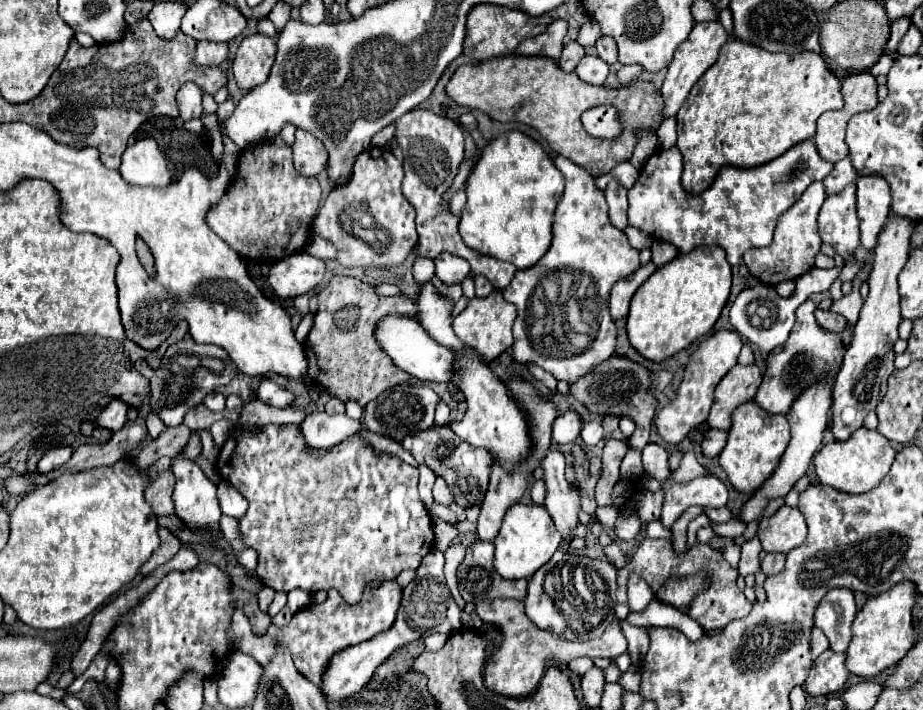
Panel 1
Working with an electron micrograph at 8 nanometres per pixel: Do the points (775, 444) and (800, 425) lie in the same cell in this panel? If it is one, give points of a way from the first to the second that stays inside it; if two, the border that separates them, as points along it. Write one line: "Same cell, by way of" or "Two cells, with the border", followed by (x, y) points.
Two cells, with the border (752, 494), (759, 490), (763, 483), (777, 470), (781, 457), (786, 451), (790, 441), (790, 425), (786, 416)

